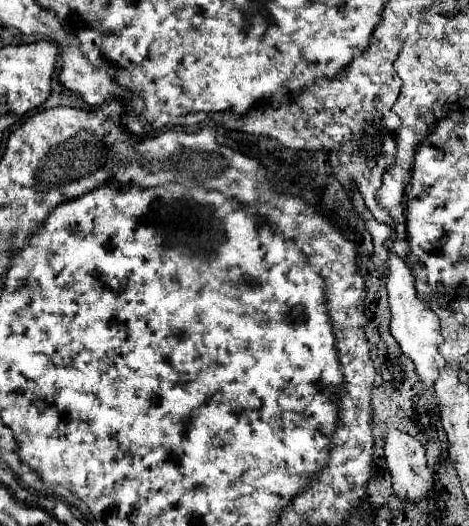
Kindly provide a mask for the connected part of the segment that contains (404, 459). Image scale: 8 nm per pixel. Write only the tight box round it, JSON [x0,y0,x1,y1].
[384,431,434,503]

